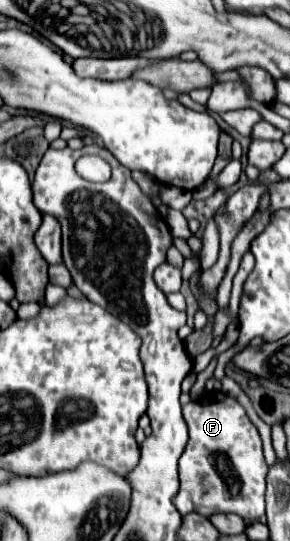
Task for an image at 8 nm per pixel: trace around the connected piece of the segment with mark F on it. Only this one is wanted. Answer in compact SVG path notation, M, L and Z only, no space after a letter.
M214 391L214 393L204 393L196 401L184 405L182 413L188 423L190 439L180 457L180 491L174 497L174 505L180 511L180 515L200 513L204 517L210 517L214 513L236 513L246 523L264 517L264 487L266 487L268 465L264 461L258 429L250 421L246 409L228 393Z

